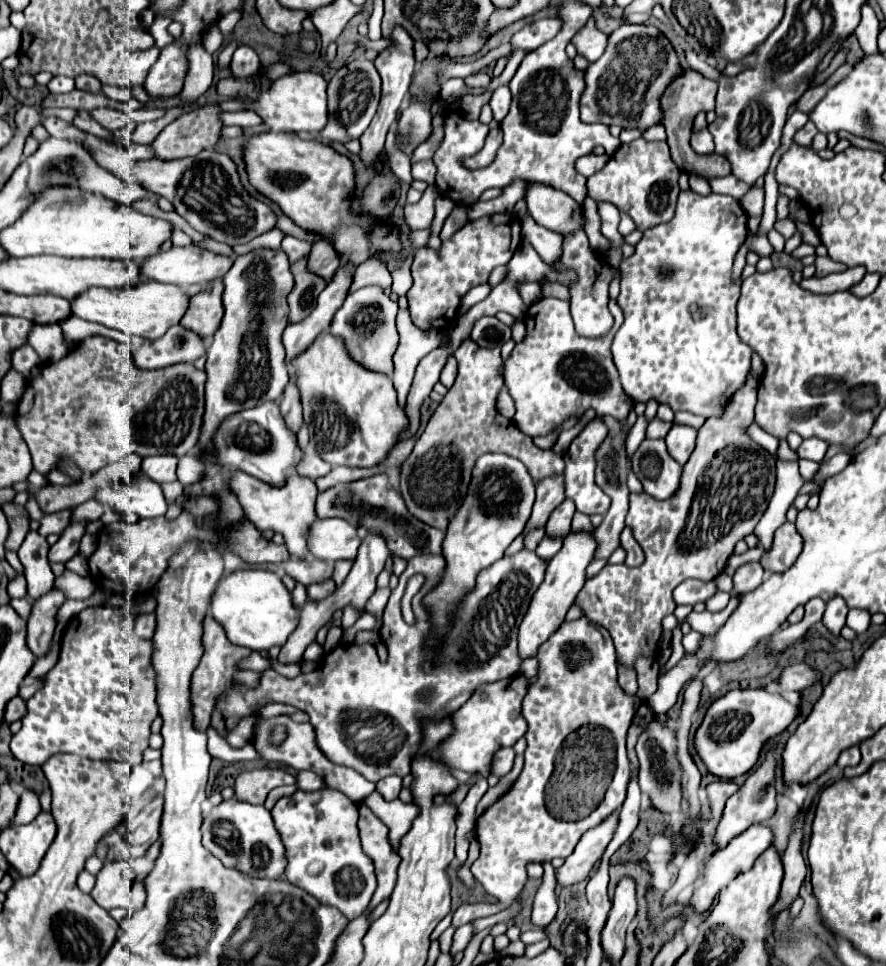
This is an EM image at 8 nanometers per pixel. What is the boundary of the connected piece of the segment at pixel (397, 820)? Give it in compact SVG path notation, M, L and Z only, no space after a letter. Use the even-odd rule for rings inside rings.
M373 792L371 796L365 798L365 804L383 820L383 824L389 828L389 842L393 846L393 852L397 852L401 836L405 836L405 832L409 832L413 820L419 816L419 806L415 802L401 802L397 800L383 800L381 794Z

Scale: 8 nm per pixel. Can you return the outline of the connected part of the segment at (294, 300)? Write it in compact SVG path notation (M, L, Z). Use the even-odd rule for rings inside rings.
M299 260L293 264L295 286L287 296L289 302L289 324L301 322L309 312L313 312L313 304L317 304L319 292L325 288L325 280L305 270L307 260Z

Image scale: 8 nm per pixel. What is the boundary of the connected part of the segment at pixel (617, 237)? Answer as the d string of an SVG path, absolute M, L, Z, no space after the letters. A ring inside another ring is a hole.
M597 202L597 210L601 216L601 234L609 240L611 248L623 246L623 236L619 234L619 210L609 202Z

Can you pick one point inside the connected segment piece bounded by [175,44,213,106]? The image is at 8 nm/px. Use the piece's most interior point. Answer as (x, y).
(199, 78)

